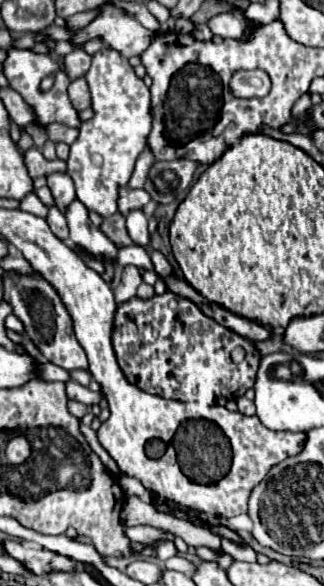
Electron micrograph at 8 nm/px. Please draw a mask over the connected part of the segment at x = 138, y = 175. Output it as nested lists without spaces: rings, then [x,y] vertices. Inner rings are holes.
[[[147,150],[139,156],[139,160],[137,160],[137,164],[135,164],[135,170],[133,170],[133,176],[131,176],[129,184],[127,184],[131,190],[143,188],[145,178],[147,178],[147,172],[149,172],[149,168],[151,168],[153,162],[155,162],[155,158],[153,158],[151,152],[147,152]]]

